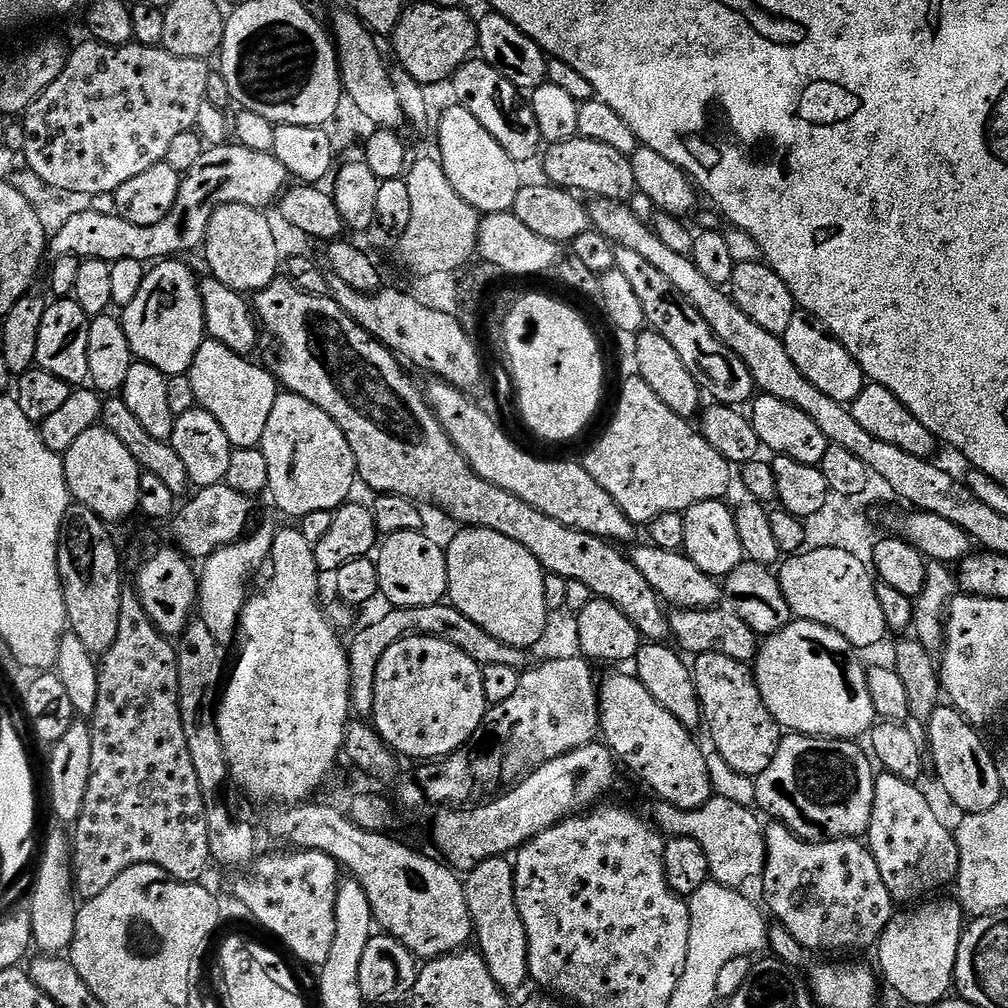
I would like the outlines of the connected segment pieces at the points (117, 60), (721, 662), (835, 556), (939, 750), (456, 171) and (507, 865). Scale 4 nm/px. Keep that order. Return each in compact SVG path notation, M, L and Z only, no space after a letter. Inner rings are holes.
M88 38L85 44L69 51L62 74L23 113L26 142L22 159L28 163L27 171L38 174L57 193L111 197L130 178L165 163L173 139L196 128L198 112L206 101L209 71L208 60L175 56L162 46L133 42L112 48Z
M701 652L691 665L692 677L698 690L700 708L704 712L703 723L712 731L714 750L738 772L753 778L762 774L782 739L782 729L766 710L762 694L756 685L753 669L726 654Z
M814 548L803 554L789 555L779 568L782 593L795 619L809 620L842 634L857 650L872 648L883 642L884 635L889 635L886 617L878 602L877 581L869 565L854 558L854 554L846 554L846 550Z
M939 706L926 721L926 727L928 727L928 744L926 740L926 748L930 753L931 767L932 764L936 767L936 776L940 779L940 784L944 787L945 794L961 808L961 813L985 812L994 805L999 804L1005 793L998 778L996 756L993 753L988 753L988 748L984 745L983 738L976 733L979 731L977 731L973 724L957 708Z
M453 103L440 116L440 125L435 125L436 140L440 143L438 159L444 167L446 178L450 178L450 186L458 190L458 194L481 214L490 212L511 212L514 198L518 198L518 190L522 186L520 180L521 169L498 146L494 138L490 138L488 131L458 103Z
M491 856L484 862L478 862L478 866L474 866L464 880L466 906L472 915L474 940L475 943L480 943L478 951L483 956L496 985L508 994L512 994L515 988L522 987L530 980L528 975L528 939L526 938L526 926L522 922L522 914L518 914L513 867L513 861L508 856Z

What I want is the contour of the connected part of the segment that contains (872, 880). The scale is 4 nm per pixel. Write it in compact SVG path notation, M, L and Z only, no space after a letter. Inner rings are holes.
M779 822L769 823L764 829L764 837L766 862L762 885L768 899L767 911L772 911L775 919L786 926L809 953L816 954L823 948L832 952L840 952L843 948L868 948L879 941L894 914L894 901L890 898L890 890L886 890L886 882L882 882L882 870L878 870L878 862L872 857L867 843L856 838L803 840Z

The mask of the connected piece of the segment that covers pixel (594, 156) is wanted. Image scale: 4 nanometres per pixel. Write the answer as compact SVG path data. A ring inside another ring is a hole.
M581 135L566 142L547 145L542 152L543 160L543 179L568 192L583 194L585 197L598 200L628 202L638 190L634 182L634 166L626 154L618 154L618 150L605 146L602 142L587 140Z

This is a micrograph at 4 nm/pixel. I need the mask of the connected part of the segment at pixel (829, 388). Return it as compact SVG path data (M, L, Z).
M797 314L790 318L790 326L786 326L783 337L786 350L790 358L794 358L794 366L822 390L822 394L834 398L834 402L851 406L862 394L866 383L866 377L860 368L860 363L839 344L832 333L819 323L815 316Z

